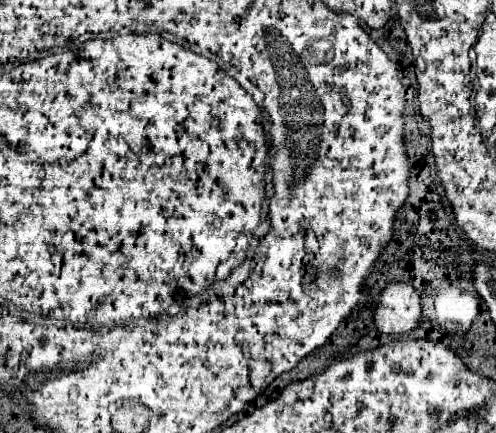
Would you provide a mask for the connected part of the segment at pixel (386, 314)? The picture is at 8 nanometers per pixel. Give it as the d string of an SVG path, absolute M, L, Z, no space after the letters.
M389 284L375 310L377 328L385 334L405 334L421 318L421 300L409 284Z

